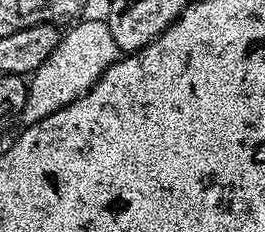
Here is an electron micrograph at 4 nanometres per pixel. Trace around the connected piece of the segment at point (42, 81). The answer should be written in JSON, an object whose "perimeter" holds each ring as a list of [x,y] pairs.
{"perimeter":[[[104,17],[85,18],[74,21],[68,31],[62,33],[59,44],[51,56],[28,79],[27,104],[23,104],[19,122],[22,127],[35,124],[51,112],[59,112],[67,104],[79,100],[103,76],[106,68],[116,62],[119,51],[115,40],[111,40],[111,28],[107,28]]]}

